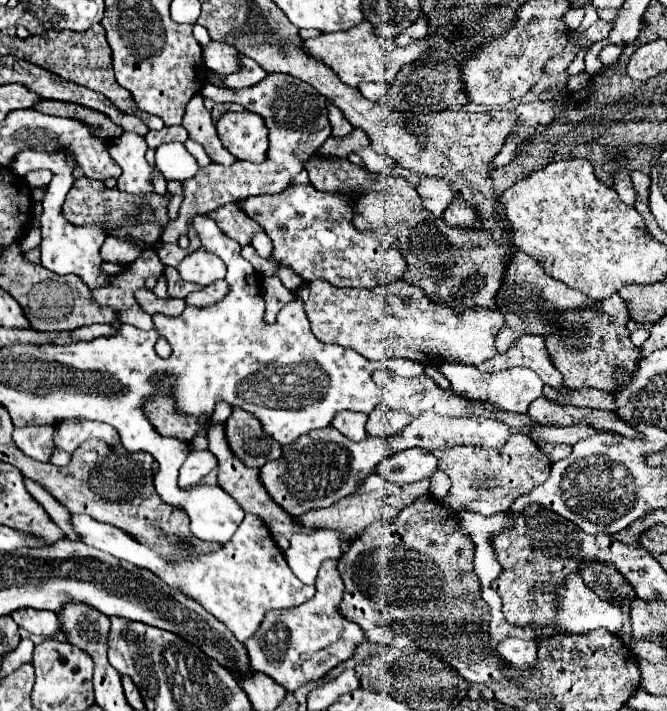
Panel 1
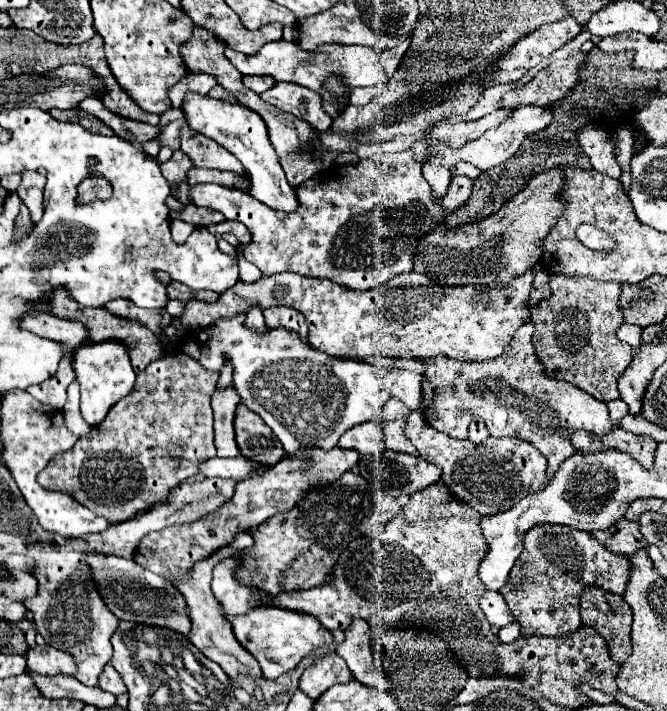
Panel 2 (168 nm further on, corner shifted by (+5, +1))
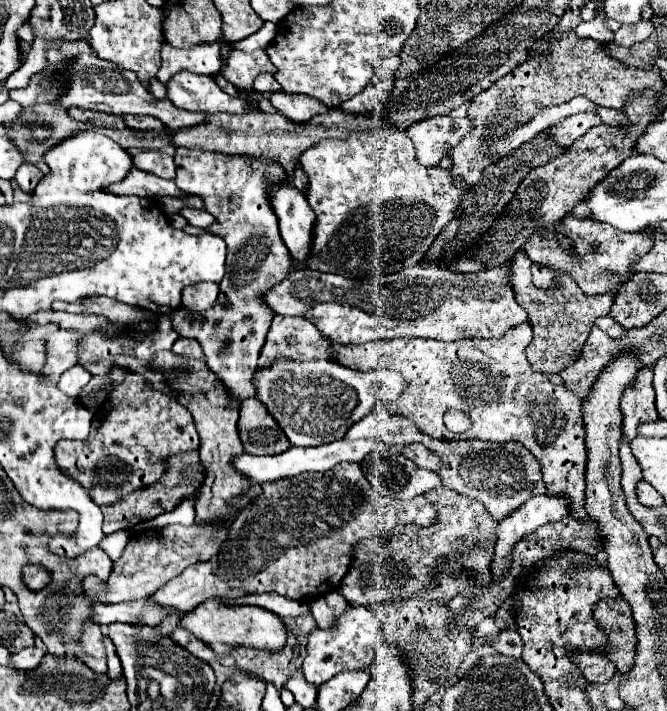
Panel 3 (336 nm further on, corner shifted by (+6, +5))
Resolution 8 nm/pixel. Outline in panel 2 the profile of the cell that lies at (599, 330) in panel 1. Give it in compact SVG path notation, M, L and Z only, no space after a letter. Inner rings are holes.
M550 273L550 289L552 289L550 297L530 309L530 321L536 327L532 345L536 349L536 357L544 365L546 375L550 375L558 381L572 383L600 401L618 399L616 379L624 373L624 369L632 361L632 347L622 343L616 337L616 329L622 325L622 309L618 305L620 283L616 283L616 281L600 283L600 281L588 279L588 277L564 277L564 275Z

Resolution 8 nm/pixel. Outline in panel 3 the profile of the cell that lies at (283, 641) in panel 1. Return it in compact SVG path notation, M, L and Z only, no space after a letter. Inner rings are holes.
M205 601L201 605L197 605L195 611L191 611L183 621L183 627L187 627L191 633L199 635L199 639L203 639L205 643L211 643L211 647L215 647L217 655L229 655L233 653L237 647L253 647L257 651L267 651L267 653L279 653L285 643L287 643L287 627L283 623L283 619L263 607L255 607L255 605L239 605L239 607L219 607L219 603Z

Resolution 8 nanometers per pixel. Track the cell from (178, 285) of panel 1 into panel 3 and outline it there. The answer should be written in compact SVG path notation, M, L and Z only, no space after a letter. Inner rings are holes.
M197 283L197 285L189 285L183 289L183 307L193 309L193 311L207 311L219 293L219 285L217 283Z

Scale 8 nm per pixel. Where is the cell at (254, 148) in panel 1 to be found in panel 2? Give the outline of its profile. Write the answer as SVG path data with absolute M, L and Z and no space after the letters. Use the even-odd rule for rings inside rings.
M186 93L182 103L182 113L190 125L190 129L214 139L218 145L228 149L250 173L250 195L264 203L266 207L272 207L276 211L292 213L296 211L296 191L286 181L286 175L278 163L276 151L272 151L272 143L268 139L266 123L262 123L260 115L256 115L252 109L240 105L240 103L228 103L222 99L214 99L210 95L196 95Z

